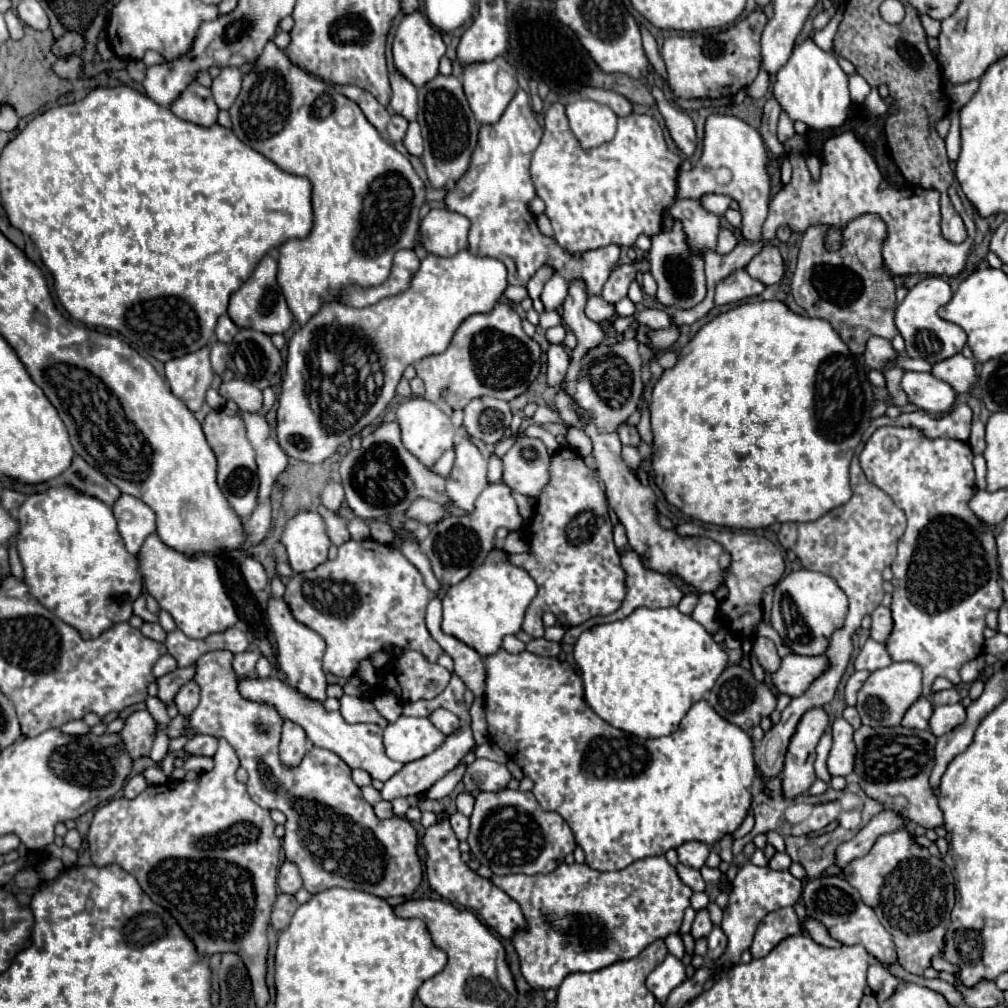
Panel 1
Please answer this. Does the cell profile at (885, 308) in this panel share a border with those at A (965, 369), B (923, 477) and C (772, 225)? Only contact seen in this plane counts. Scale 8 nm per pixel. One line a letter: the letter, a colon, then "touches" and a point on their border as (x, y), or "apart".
A: apart
B: apart
C: touches (843, 238)

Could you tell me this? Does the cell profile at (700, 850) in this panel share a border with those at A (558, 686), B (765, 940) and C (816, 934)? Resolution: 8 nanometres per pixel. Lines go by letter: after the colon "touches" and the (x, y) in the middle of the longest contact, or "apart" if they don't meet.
A: touches (696, 840)
B: apart
C: apart

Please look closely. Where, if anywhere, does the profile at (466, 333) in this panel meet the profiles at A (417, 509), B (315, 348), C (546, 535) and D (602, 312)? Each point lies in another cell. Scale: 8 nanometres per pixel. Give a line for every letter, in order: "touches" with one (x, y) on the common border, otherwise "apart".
A: apart
B: touches (456, 330)
C: apart
D: apart

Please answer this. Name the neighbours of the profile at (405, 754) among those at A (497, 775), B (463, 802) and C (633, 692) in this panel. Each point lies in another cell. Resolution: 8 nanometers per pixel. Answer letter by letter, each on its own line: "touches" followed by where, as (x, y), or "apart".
A: apart
B: apart
C: apart

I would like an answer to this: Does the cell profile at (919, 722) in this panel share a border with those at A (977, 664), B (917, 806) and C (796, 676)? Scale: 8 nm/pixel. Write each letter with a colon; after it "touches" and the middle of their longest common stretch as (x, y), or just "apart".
A: apart
B: touches (913, 728)
C: apart

